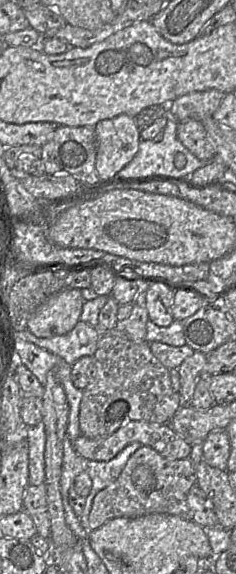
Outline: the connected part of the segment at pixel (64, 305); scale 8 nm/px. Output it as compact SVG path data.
M66 287L35 309L28 319L27 329L40 338L64 335L80 320L84 302L81 289Z

